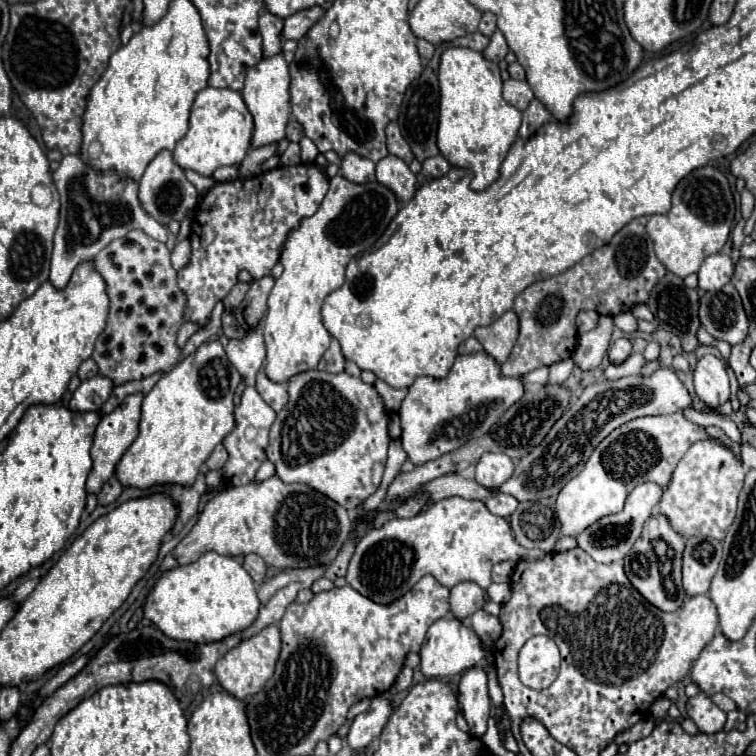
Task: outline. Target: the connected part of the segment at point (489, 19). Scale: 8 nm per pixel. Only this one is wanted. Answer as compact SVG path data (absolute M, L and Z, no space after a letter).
M483 13L483 19L481 19L481 23L479 23L479 31L481 31L483 35L491 37L495 29L497 29L497 17L495 17L493 13Z

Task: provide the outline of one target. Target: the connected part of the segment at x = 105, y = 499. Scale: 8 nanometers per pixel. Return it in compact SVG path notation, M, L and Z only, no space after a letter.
M113 475L113 477L103 485L103 489L97 493L97 499L99 499L101 505L109 505L109 503L113 503L113 501L121 495L121 491L123 491L123 487L121 487L117 475Z

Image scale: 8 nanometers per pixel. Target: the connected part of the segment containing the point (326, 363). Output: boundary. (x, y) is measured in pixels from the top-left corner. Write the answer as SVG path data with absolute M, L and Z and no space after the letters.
M337 339L331 341L331 347L325 351L325 355L323 355L323 359L319 361L317 367L323 369L323 371L329 371L329 373L341 373L345 369L345 357L341 353Z

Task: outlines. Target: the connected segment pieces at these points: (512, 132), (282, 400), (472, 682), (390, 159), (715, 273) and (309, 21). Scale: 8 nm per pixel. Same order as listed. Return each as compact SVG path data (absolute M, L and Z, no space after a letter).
M449 47L441 53L438 68L439 121L437 147L451 165L465 167L475 173L471 187L483 191L497 177L509 147L521 127L521 111L501 97L499 67L483 57L483 53L467 47Z
M259 371L257 381L255 381L255 389L259 391L259 395L265 399L265 403L273 409L273 411L281 411L283 405L287 403L287 385L285 383L275 383L271 381L263 371Z
M479 665L463 673L457 697L459 709L469 723L469 735L481 739L487 731L487 719L491 715L491 699L487 693L487 675Z
M387 155L377 163L375 171L377 171L377 181L383 183L385 187L389 187L401 203L407 203L413 197L417 179L409 171L405 161L401 161L395 155Z
M727 253L709 255L699 269L699 287L705 291L719 291L733 275L733 261Z
M309 7L309 9L303 9L303 11L287 17L285 25L283 25L283 33L281 33L283 39L295 39L295 41L301 39L307 33L307 29L321 19L323 13L325 11L321 7Z

